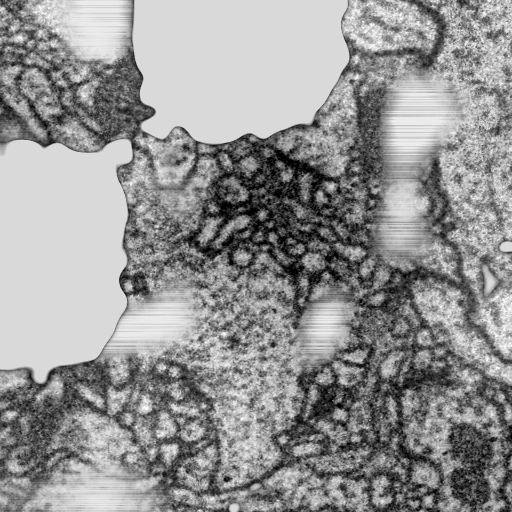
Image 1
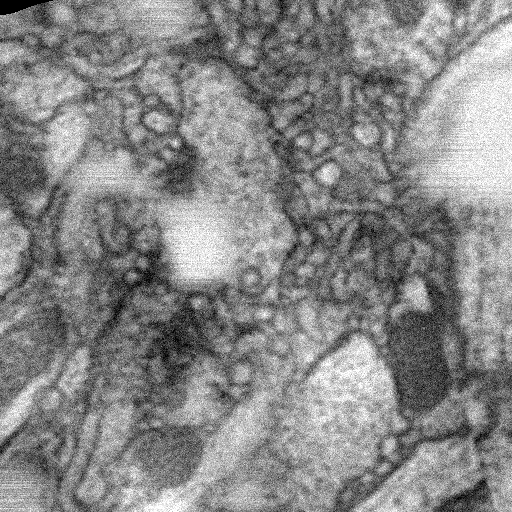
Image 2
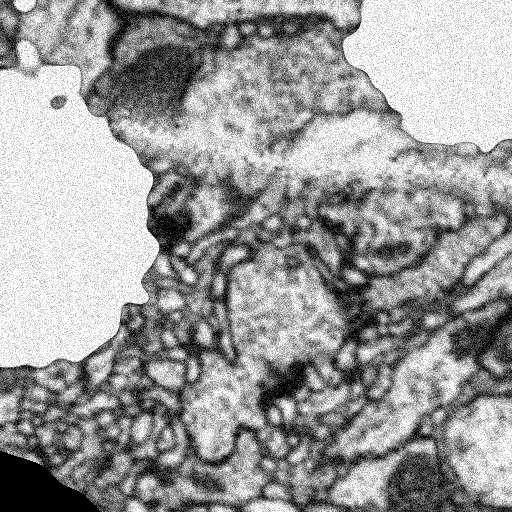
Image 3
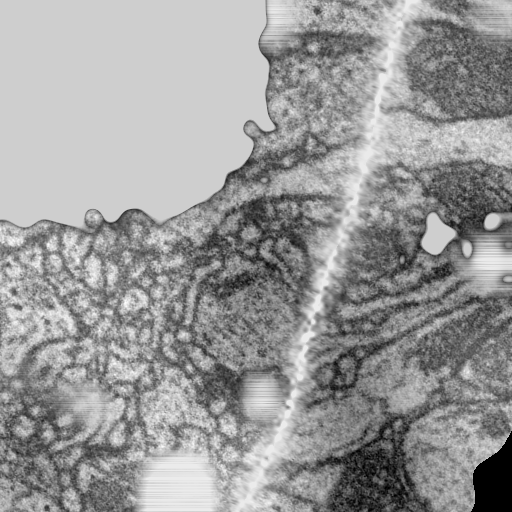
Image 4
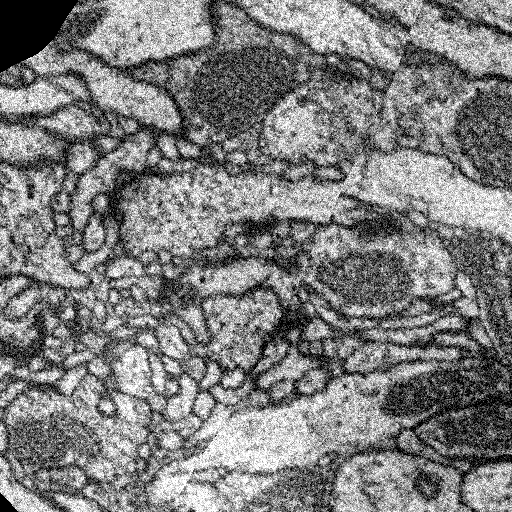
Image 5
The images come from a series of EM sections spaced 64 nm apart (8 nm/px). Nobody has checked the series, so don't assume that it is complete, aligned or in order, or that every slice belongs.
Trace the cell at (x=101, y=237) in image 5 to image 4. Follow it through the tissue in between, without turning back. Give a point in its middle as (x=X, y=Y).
(x=92, y=276)

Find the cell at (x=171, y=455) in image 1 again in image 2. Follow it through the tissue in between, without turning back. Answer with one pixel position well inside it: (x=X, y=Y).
(x=132, y=115)

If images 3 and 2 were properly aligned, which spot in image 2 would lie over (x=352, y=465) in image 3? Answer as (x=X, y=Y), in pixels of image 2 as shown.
(x=82, y=150)

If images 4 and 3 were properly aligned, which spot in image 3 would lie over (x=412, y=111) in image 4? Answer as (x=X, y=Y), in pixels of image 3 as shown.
(x=366, y=106)

